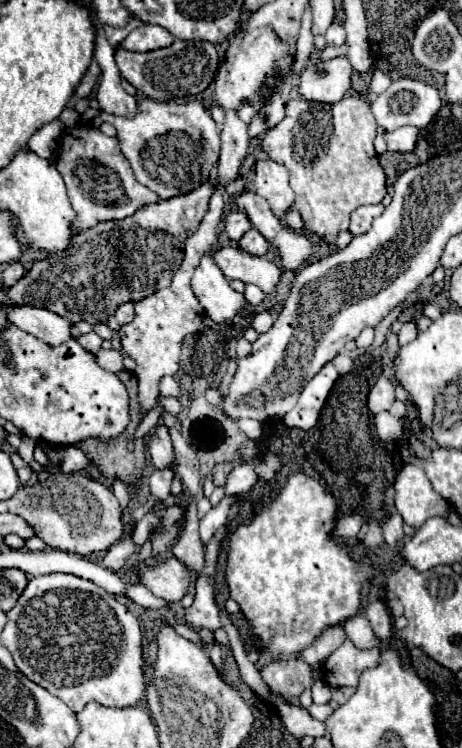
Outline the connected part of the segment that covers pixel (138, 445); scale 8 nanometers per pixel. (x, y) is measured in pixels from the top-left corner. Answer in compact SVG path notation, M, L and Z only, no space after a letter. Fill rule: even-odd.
M122 370L122 372L118 372L118 378L122 380L122 384L124 384L126 390L128 390L130 414L132 414L130 426L126 428L126 432L124 432L116 442L102 442L102 440L90 438L90 440L84 440L84 442L76 444L76 448L80 448L80 450L88 456L88 460L98 466L98 470L100 470L106 478L110 478L110 480L120 480L120 482L126 484L132 492L138 492L138 486L140 486L140 480L142 480L142 472L144 472L144 468L146 468L146 464L148 464L148 454L146 454L146 440L144 440L144 438L134 438L134 434L136 434L136 428L140 426L140 422L144 420L146 412L140 412L140 408L136 408L136 388L138 388L136 376L134 376L132 372L128 372L128 370ZM130 438L134 438L134 452L130 452L130 450L126 448L126 444L128 444Z

